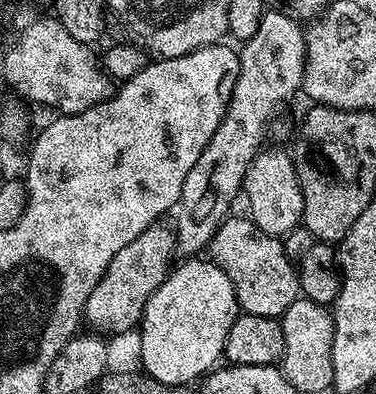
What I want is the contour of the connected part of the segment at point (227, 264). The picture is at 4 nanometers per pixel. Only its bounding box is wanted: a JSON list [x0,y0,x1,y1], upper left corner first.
[208,214,300,318]

